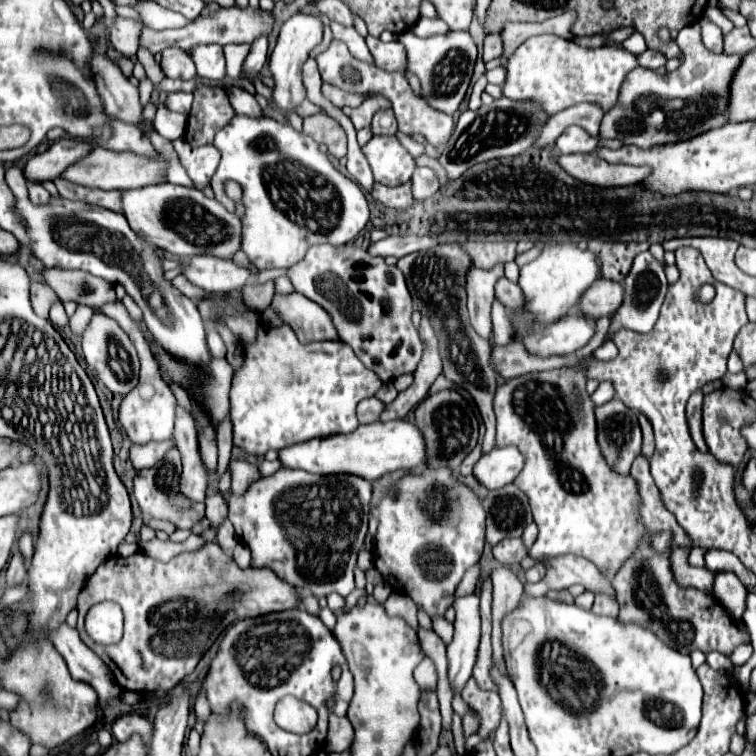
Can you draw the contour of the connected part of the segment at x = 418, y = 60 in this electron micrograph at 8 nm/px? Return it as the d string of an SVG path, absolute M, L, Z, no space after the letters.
M404 31L398 39L406 45L408 69L412 73L416 73L422 83L422 99L428 105L432 105L434 109L440 109L440 111L452 115L466 95L466 89L468 89L470 77L472 77L472 63L476 61L476 45L474 45L470 33L468 31L448 31L446 35L432 35L432 37L422 39L422 37L416 37L412 31Z

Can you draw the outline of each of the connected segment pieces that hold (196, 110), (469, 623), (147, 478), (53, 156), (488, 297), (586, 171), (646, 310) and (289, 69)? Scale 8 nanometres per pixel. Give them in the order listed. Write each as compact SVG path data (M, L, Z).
M198 87L194 91L194 105L188 115L184 139L192 147L210 145L214 135L234 117L228 95L220 87Z
M462 595L454 601L454 641L448 645L448 677L454 691L462 691L472 675L480 645L478 595Z
M172 447L160 463L150 469L138 471L134 477L134 495L140 505L140 511L154 519L166 519L178 525L178 529L192 529L200 519L204 519L204 503L190 503L178 491L178 479L182 473L182 461L176 447Z
M64 137L56 141L50 149L46 149L40 155L34 155L28 159L24 167L24 177L26 181L32 183L44 183L44 181L54 181L60 177L60 173L70 165L76 163L86 151L90 151L90 143L74 137Z
M498 265L492 271L482 271L478 267L472 267L466 277L470 323L474 331L484 339L490 339L492 335L490 309L494 303L494 283L502 275L504 275L504 265Z
M596 153L558 155L556 159L570 177L594 187L626 187L648 175L644 167L606 163Z
M650 251L640 253L634 259L634 265L624 279L624 301L614 311L614 315L610 317L610 329L608 329L606 339L612 339L612 335L620 329L632 329L638 333L648 333L658 319L660 307L662 307L664 297L666 297L666 289L668 289L668 281L664 275L664 267L650 255Z
M296 13L282 25L280 35L278 35L278 43L270 55L270 71L272 71L274 81L276 81L274 101L278 103L280 109L292 111L306 97L306 91L302 85L302 65L308 59L310 51L316 45L320 45L322 31L324 31L322 19L318 15L312 15L312 13Z

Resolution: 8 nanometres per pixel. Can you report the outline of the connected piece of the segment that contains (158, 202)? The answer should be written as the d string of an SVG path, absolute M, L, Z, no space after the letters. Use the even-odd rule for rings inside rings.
M160 183L148 185L132 191L122 193L124 217L128 219L130 227L150 245L170 251L180 257L192 255L212 255L218 259L232 259L242 245L242 209L234 213L228 211L216 199L204 197L202 191L174 185L174 183Z

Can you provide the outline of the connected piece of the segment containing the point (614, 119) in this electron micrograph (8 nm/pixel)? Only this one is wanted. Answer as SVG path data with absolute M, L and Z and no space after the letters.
M698 23L688 25L679 32L676 43L684 53L684 63L676 71L658 75L652 69L636 67L626 75L620 87L618 103L604 113L600 123L600 137L620 139L622 143L636 147L654 147L660 143L690 139L728 123L728 87L740 57L707 50L700 35Z

